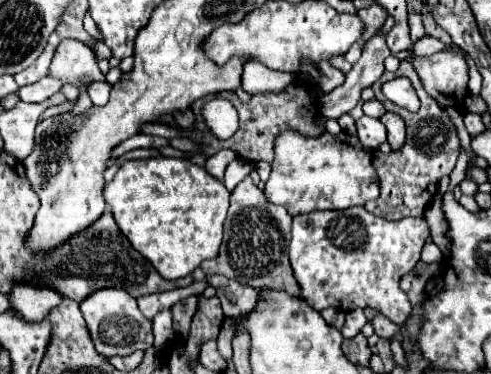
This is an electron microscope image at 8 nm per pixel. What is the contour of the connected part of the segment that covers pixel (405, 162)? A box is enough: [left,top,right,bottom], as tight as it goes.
[367,60,459,220]

